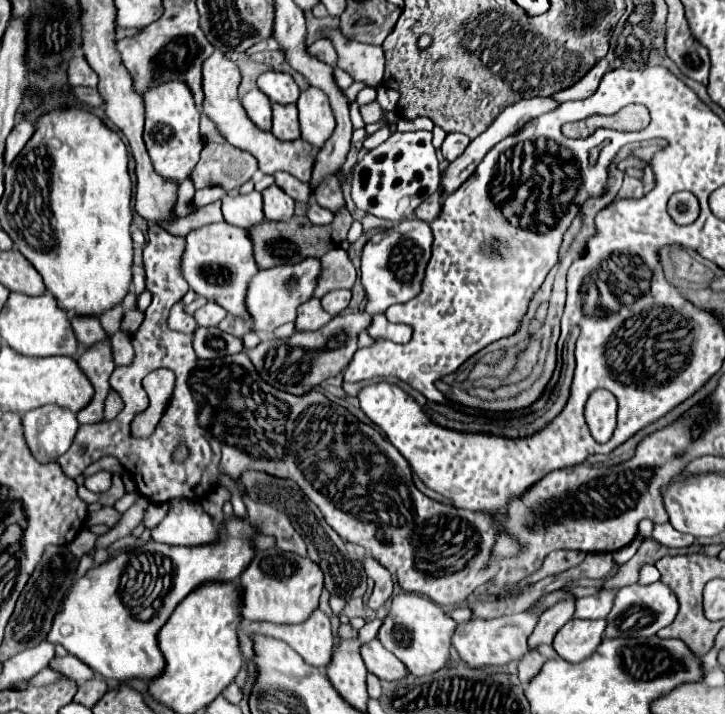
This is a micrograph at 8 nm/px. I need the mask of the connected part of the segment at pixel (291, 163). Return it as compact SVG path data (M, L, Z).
M215 50L203 62L203 82L201 82L203 94L205 94L203 112L215 122L217 130L225 136L225 140L229 144L233 144L235 148L247 150L247 152L251 152L257 158L259 170L263 174L275 174L277 170L283 170L283 172L289 172L291 176L295 176L301 182L309 182L311 170L313 170L313 164L315 164L315 156L313 156L315 148L309 142L301 140L301 138L293 140L293 142L281 142L271 132L259 130L247 118L247 114L245 114L245 110L243 110L243 106L239 102L239 96L237 96L239 82L241 82L239 68L221 50Z

